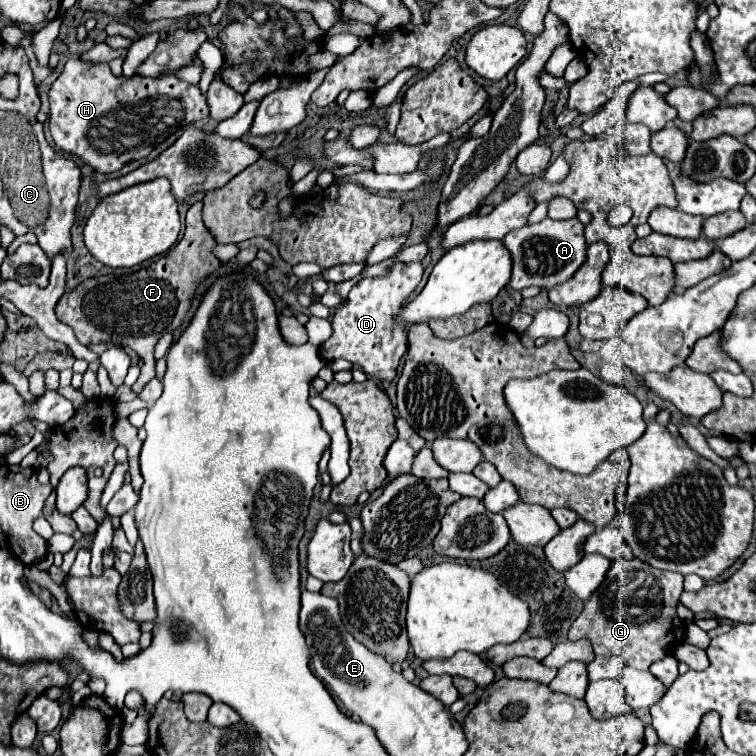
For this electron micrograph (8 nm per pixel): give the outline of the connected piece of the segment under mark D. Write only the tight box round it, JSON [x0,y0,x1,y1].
[319,262,423,380]

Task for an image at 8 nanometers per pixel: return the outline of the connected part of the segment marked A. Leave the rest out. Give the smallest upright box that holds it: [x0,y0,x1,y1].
[501,218,587,290]

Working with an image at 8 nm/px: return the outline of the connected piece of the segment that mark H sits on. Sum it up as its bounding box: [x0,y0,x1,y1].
[49,58,209,174]

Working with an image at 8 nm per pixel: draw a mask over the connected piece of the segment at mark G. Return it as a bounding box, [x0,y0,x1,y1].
[569,558,685,670]

